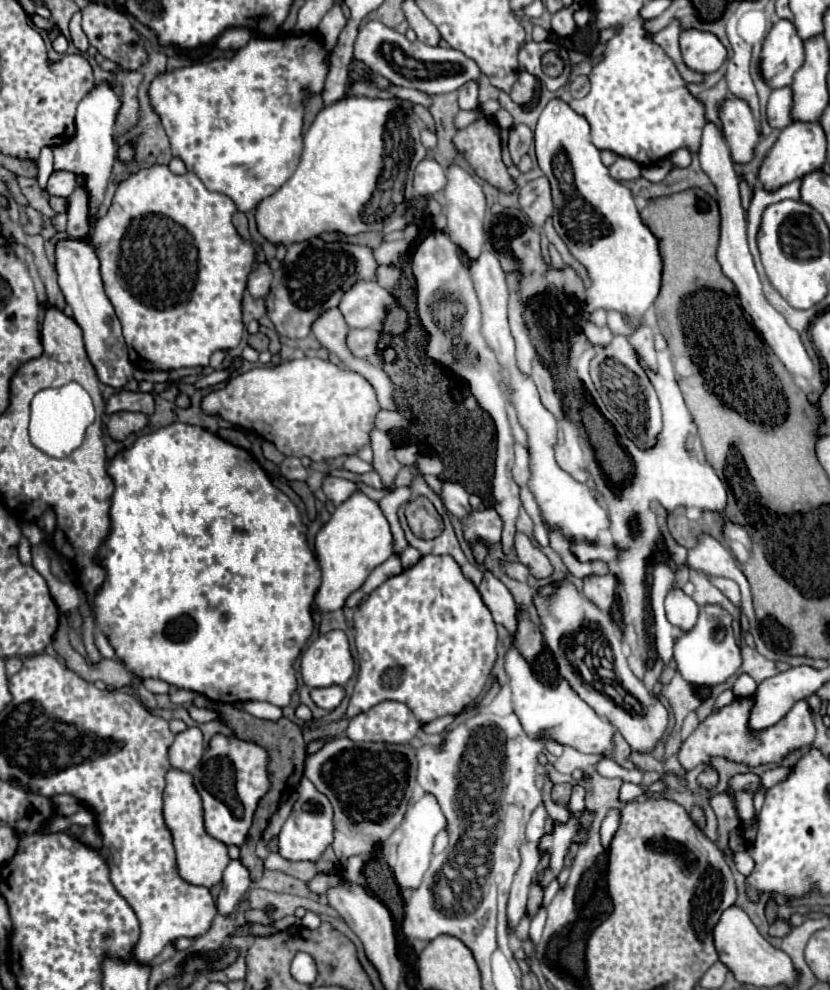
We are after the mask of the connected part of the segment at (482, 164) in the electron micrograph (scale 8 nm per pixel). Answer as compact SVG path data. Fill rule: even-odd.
M482 116L474 120L470 126L458 130L452 140L456 150L474 168L476 176L490 182L504 194L512 194L516 190L516 182L502 162L500 130L494 118Z

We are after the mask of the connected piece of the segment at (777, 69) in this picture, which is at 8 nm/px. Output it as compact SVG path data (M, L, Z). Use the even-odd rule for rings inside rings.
M778 20L762 44L762 78L770 88L792 84L792 76L804 62L802 40L790 20Z

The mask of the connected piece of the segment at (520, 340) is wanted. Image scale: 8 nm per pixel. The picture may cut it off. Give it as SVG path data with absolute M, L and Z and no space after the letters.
M506 274L506 282L510 288L510 306L508 306L508 314L510 314L510 328L512 328L512 336L516 340L516 358L518 358L518 366L520 370L528 372L532 370L532 360L534 360L534 346L530 342L530 336L526 332L524 320L522 320L522 308L518 302L518 274Z

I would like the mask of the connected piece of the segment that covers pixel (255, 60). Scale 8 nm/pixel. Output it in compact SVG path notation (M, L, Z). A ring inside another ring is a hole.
M316 32L288 40L254 36L234 58L156 76L148 94L170 138L172 154L182 158L208 190L230 196L240 212L254 210L298 166L304 100L324 88L328 74L324 56L324 40Z

